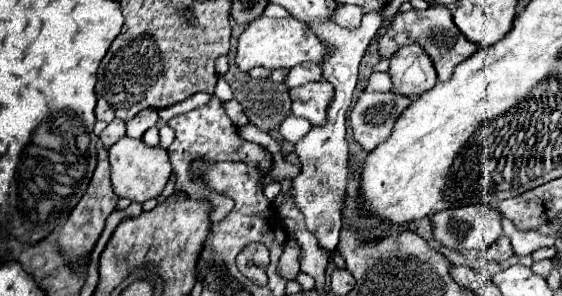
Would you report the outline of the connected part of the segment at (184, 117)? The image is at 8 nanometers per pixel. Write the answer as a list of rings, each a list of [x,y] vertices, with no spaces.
[[[212,96],[208,104],[204,106],[198,106],[186,114],[180,114],[172,120],[168,120],[168,126],[174,128],[176,132],[176,140],[170,144],[168,148],[168,154],[170,154],[170,160],[172,160],[172,166],[174,166],[174,174],[176,174],[176,188],[174,192],[178,194],[186,194],[188,198],[198,198],[198,200],[208,200],[212,204],[212,210],[210,210],[210,222],[218,222],[222,220],[234,206],[234,200],[232,198],[226,198],[222,194],[216,194],[212,190],[206,188],[204,182],[192,182],[190,180],[190,162],[194,158],[204,158],[208,162],[216,162],[216,160],[232,160],[232,162],[244,162],[248,166],[254,166],[258,168],[264,176],[270,174],[272,170],[272,154],[268,150],[264,150],[262,146],[258,144],[252,144],[252,142],[246,142],[238,136],[238,128],[234,126],[234,122],[226,116],[224,112],[224,106],[222,102]]]

